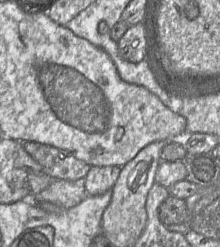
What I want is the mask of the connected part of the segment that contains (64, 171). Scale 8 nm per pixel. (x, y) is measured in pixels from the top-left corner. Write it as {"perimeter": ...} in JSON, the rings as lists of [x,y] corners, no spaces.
{"perimeter":[[[21,142],[24,149],[42,166],[43,171],[59,180],[75,181],[85,178],[90,165],[68,151],[39,142]]]}

